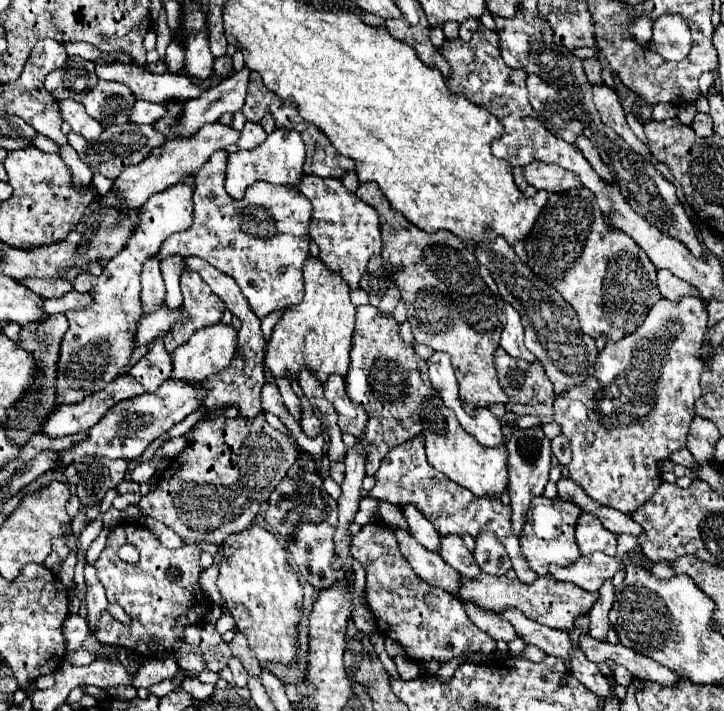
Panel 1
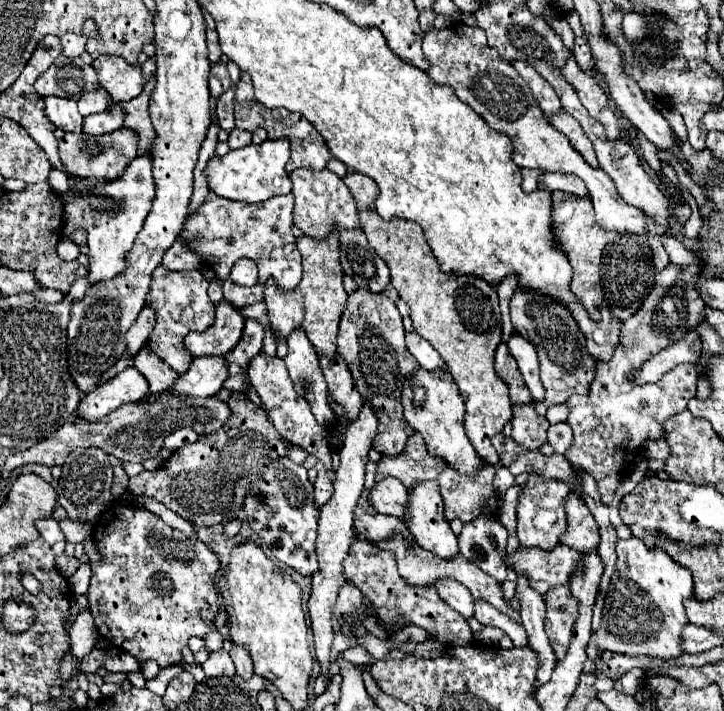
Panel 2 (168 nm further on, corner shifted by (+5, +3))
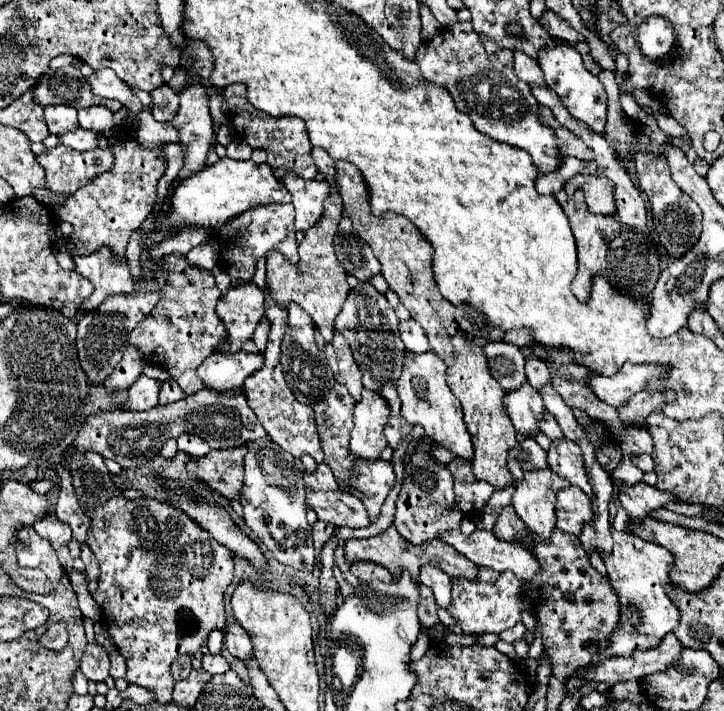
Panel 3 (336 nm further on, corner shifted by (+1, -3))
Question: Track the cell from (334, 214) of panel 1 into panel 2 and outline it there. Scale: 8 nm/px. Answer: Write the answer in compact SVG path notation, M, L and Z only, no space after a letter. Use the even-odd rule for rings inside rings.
M294 170L290 172L292 178L292 194L296 198L294 206L294 224L306 234L316 240L326 240L332 230L362 230L360 216L356 210L356 200L348 192L348 186L342 178L332 174L330 170L314 172L314 170Z

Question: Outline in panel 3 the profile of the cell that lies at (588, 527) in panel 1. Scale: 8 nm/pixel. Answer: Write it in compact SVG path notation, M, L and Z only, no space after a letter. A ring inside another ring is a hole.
M568 486L556 492L556 526L560 530L578 536L582 526L592 522L592 516L592 502L580 488Z

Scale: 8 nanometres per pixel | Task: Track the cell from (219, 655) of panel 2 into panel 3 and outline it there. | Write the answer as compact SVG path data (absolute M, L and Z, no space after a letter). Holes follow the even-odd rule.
M206 654L202 658L202 668L210 674L224 674L226 670L230 670L230 664L222 654Z

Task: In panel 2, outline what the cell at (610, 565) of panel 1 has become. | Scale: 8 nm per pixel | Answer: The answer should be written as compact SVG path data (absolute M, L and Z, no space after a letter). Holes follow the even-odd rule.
M560 544L550 552L542 548L520 546L514 556L504 556L504 560L518 574L526 574L532 588L546 594L554 586L570 584L572 576L576 576L580 564L584 562L584 556L584 552L576 552Z

